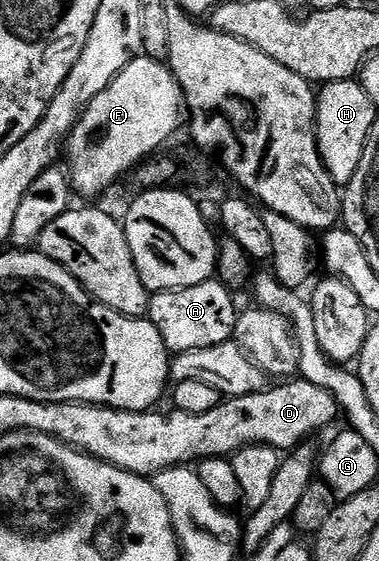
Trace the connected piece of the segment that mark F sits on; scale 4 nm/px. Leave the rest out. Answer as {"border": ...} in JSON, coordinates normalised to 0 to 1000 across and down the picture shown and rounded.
{"border":[[[354,102],[293,152],[214,203],[177,250],[177,310],[195,342],[266,348],[317,312],[414,269],[483,226],[488,168],[454,127],[422,105]]]}

